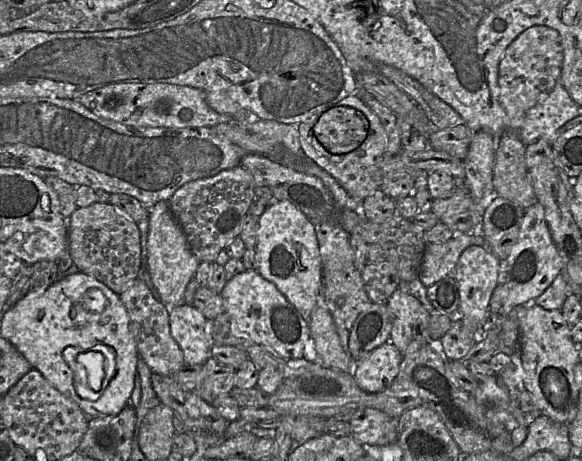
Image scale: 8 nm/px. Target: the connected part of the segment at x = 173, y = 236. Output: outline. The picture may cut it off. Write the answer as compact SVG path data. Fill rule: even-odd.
M168 202L156 203L148 214L147 263L159 299L171 309L183 302L189 282L194 278L200 260L191 252L185 233L171 213Z

